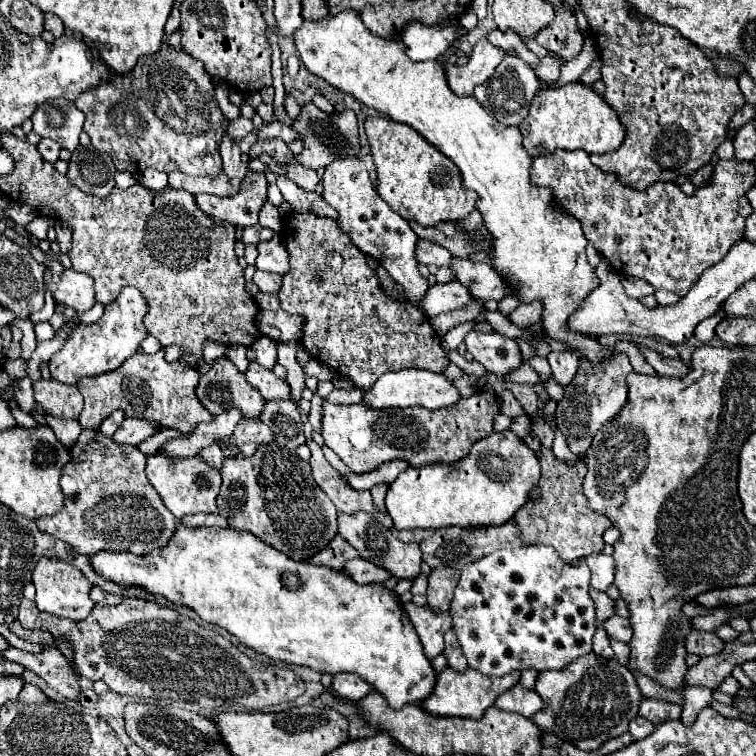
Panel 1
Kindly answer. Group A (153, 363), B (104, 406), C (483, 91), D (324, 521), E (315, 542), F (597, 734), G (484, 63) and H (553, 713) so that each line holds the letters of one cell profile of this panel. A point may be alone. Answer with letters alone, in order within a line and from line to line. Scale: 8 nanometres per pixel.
A B
C
D E
F H
G

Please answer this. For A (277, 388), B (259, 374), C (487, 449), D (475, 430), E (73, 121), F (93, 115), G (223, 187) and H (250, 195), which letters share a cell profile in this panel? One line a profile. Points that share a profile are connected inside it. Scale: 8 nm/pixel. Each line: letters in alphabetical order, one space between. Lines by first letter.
A B
C
D
E
F
G
H

